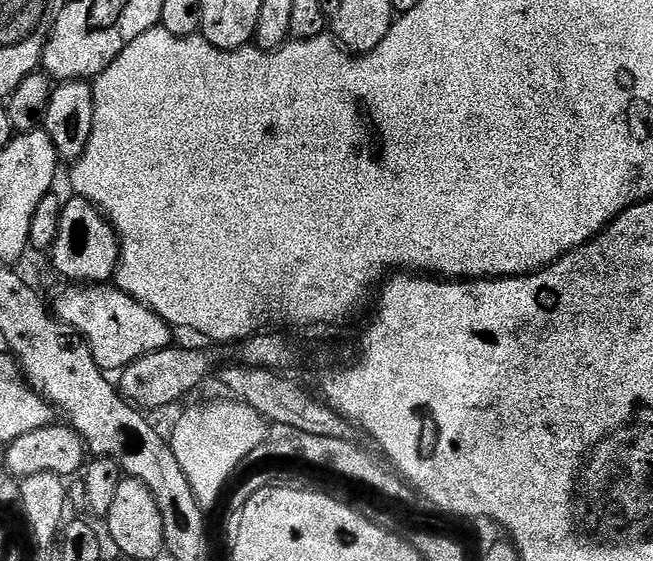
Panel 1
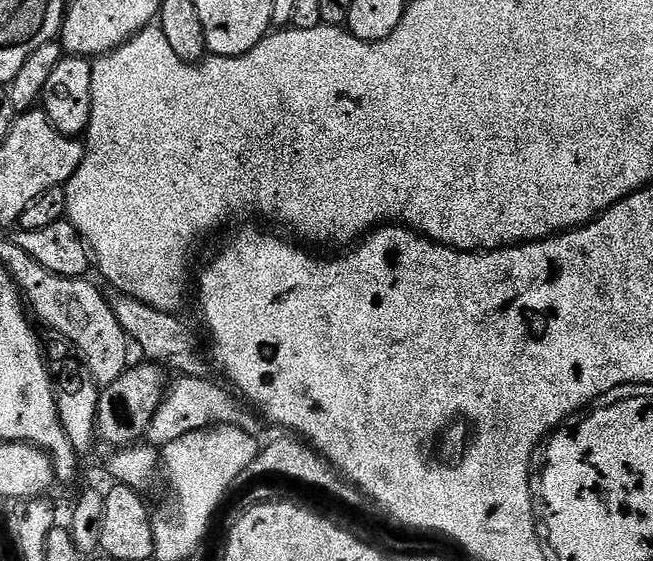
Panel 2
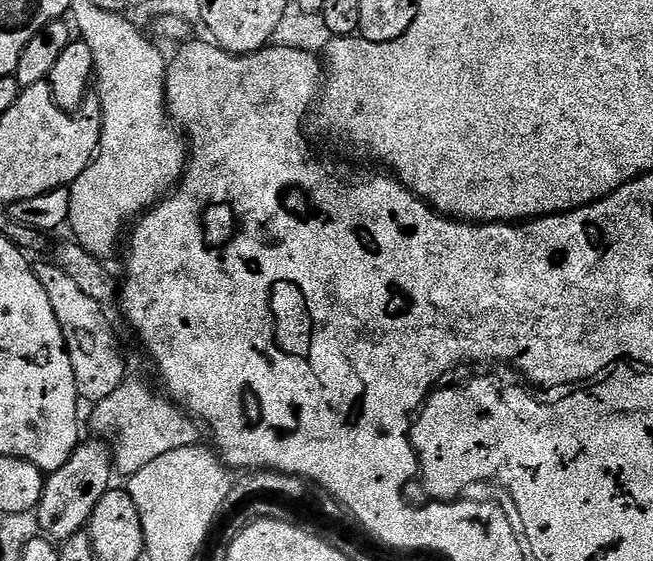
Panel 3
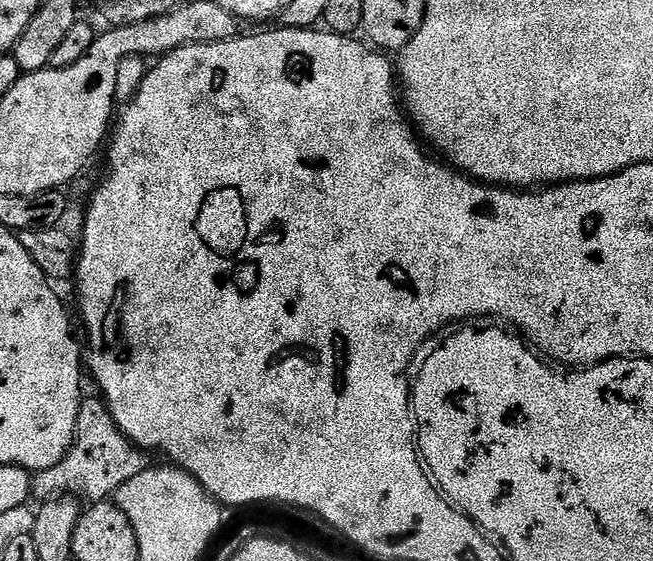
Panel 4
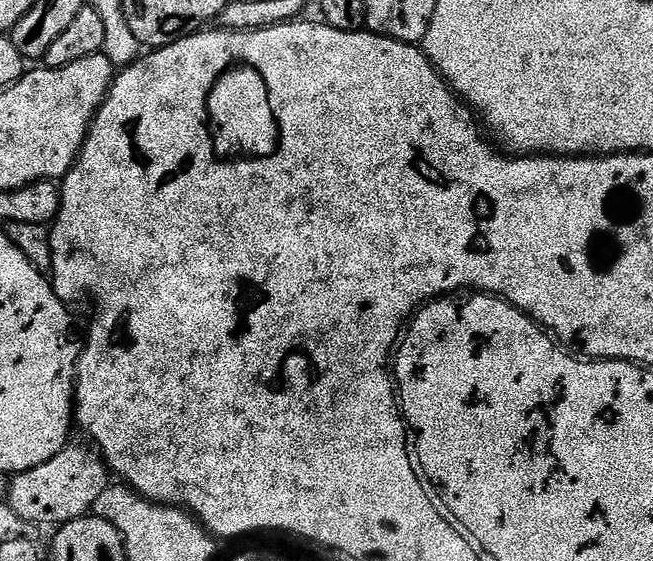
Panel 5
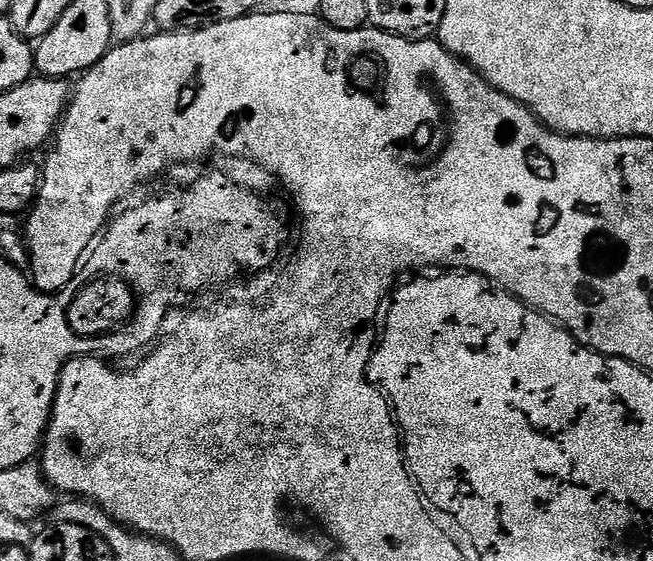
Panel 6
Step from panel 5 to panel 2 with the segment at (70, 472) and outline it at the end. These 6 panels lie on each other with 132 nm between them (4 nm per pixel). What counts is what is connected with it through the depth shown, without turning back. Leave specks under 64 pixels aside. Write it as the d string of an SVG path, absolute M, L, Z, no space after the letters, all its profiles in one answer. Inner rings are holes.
M177 377L173 386L167 389L164 400L155 412L146 436L149 443L156 448L163 448L177 438L197 432L200 429L215 427L218 424L232 425L246 434L257 438L268 430L267 423L251 407L248 407L233 393L228 394L222 387L208 381L207 377Z

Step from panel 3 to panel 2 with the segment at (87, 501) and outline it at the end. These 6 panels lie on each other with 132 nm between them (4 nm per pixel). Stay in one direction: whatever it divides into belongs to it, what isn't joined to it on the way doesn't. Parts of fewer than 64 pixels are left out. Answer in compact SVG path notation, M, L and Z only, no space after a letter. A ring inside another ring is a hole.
M140 362L137 368L129 366L114 382L103 385L98 398L95 435L99 439L101 436L106 443L113 444L111 447L116 450L143 441L155 412L164 400L164 376L166 377L165 369L151 362Z

